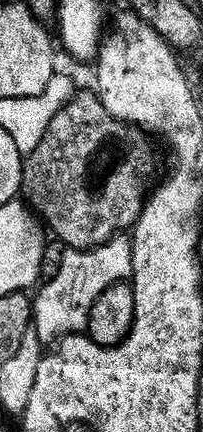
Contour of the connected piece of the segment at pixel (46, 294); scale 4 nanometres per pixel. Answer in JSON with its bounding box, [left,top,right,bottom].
[31,236,131,343]

